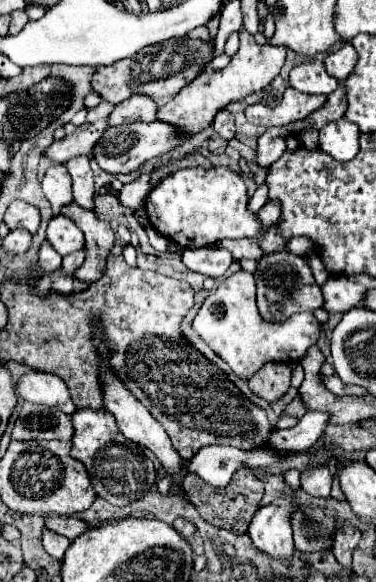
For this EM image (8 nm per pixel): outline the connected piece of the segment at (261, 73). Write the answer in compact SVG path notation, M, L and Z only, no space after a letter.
M241 29L241 47L233 55L231 63L225 69L219 69L215 73L201 73L197 79L193 79L177 97L173 97L167 105L159 107L157 117L161 121L169 121L171 125L177 125L181 133L195 135L203 129L207 129L213 123L213 117L219 109L227 107L231 101L245 99L247 95L259 93L267 89L273 79L279 75L283 63L285 63L285 47L273 47L273 45L259 45L253 35L245 29Z

